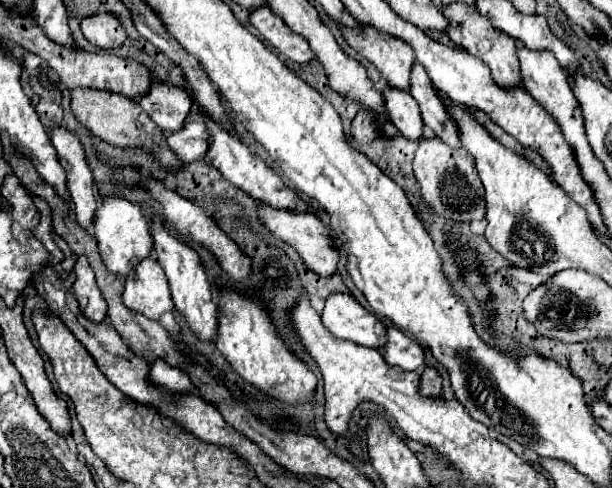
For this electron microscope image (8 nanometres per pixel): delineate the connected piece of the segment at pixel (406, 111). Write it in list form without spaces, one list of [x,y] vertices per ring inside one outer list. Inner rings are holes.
[[[392,88],[384,90],[384,98],[388,114],[392,116],[392,124],[398,128],[398,132],[406,140],[418,142],[422,138],[424,122],[420,118],[420,108],[416,106],[416,100],[408,92]]]

